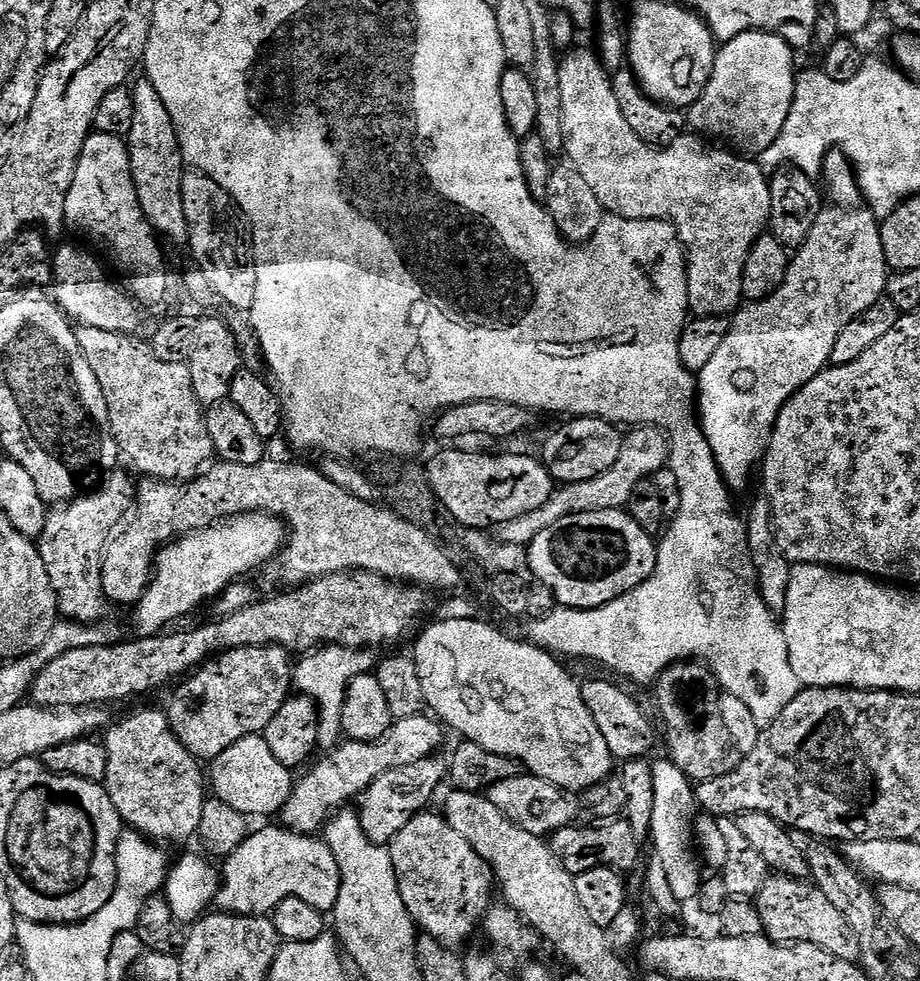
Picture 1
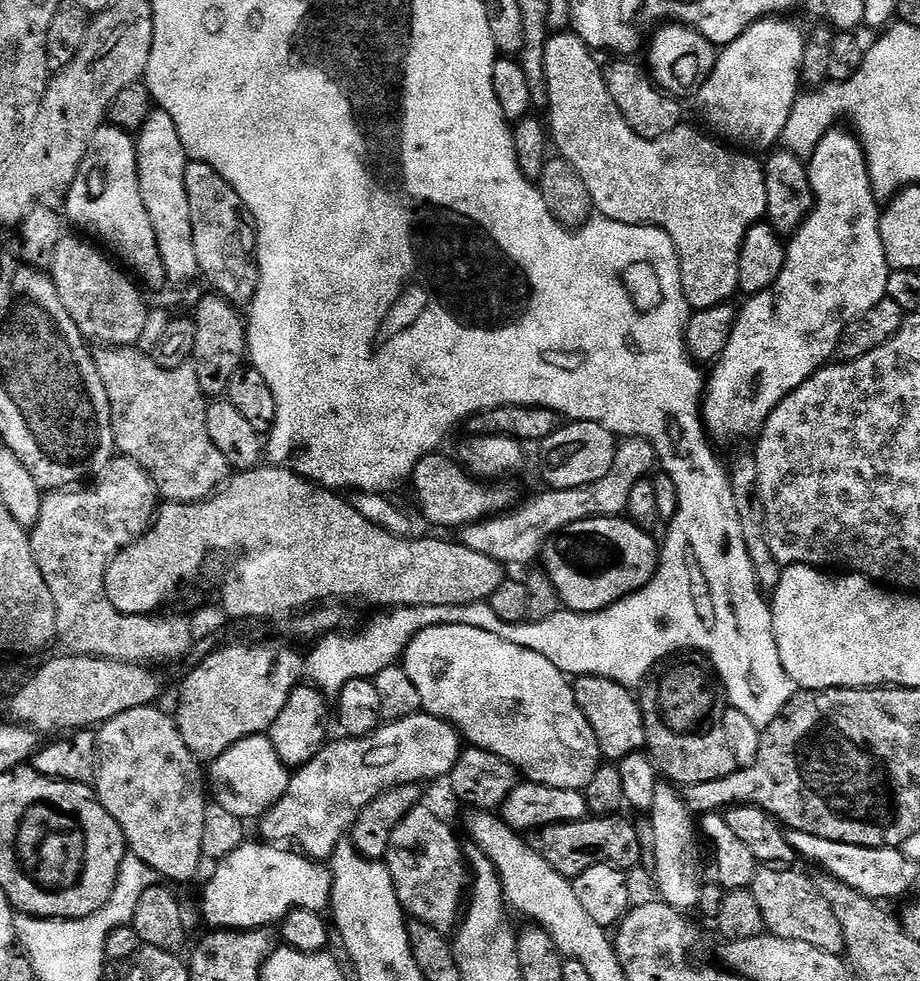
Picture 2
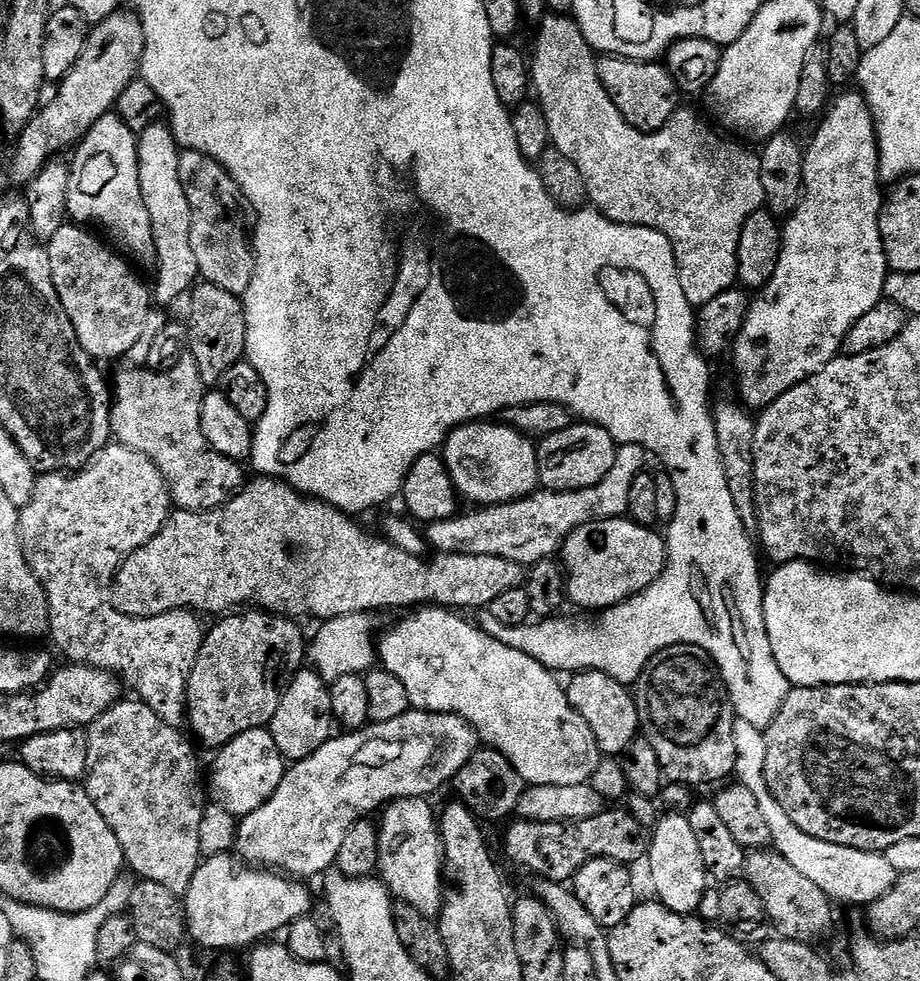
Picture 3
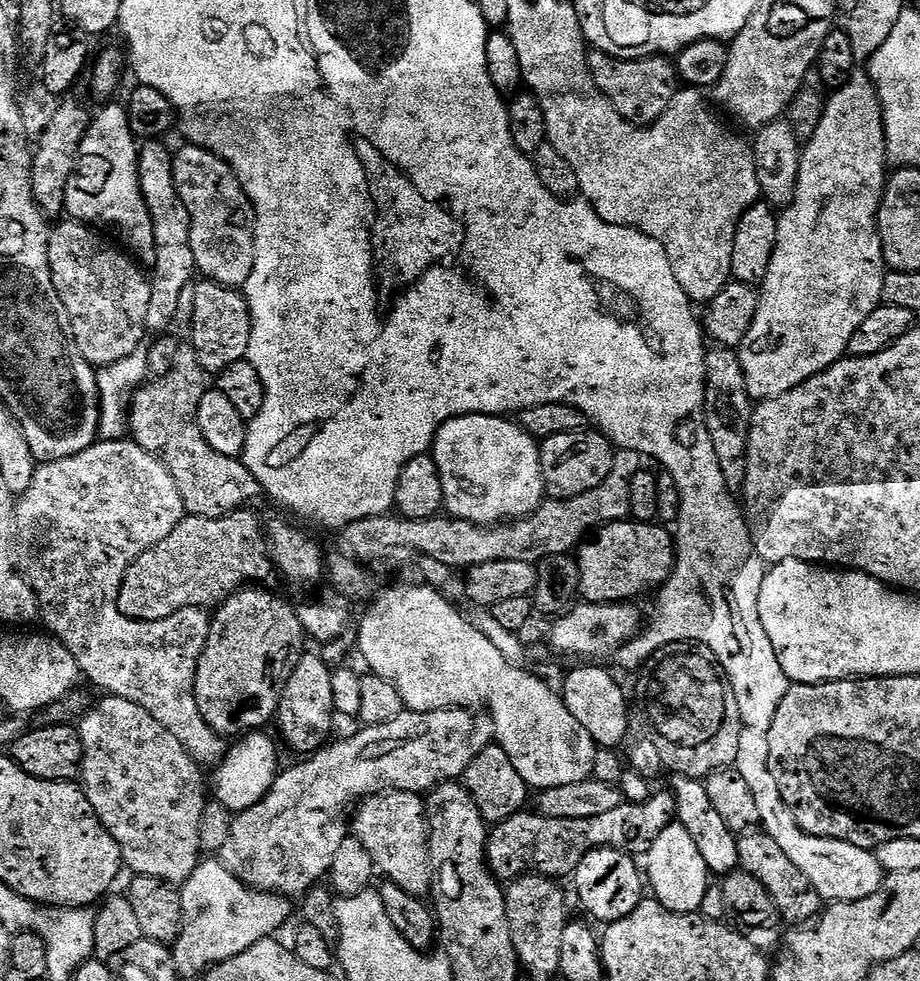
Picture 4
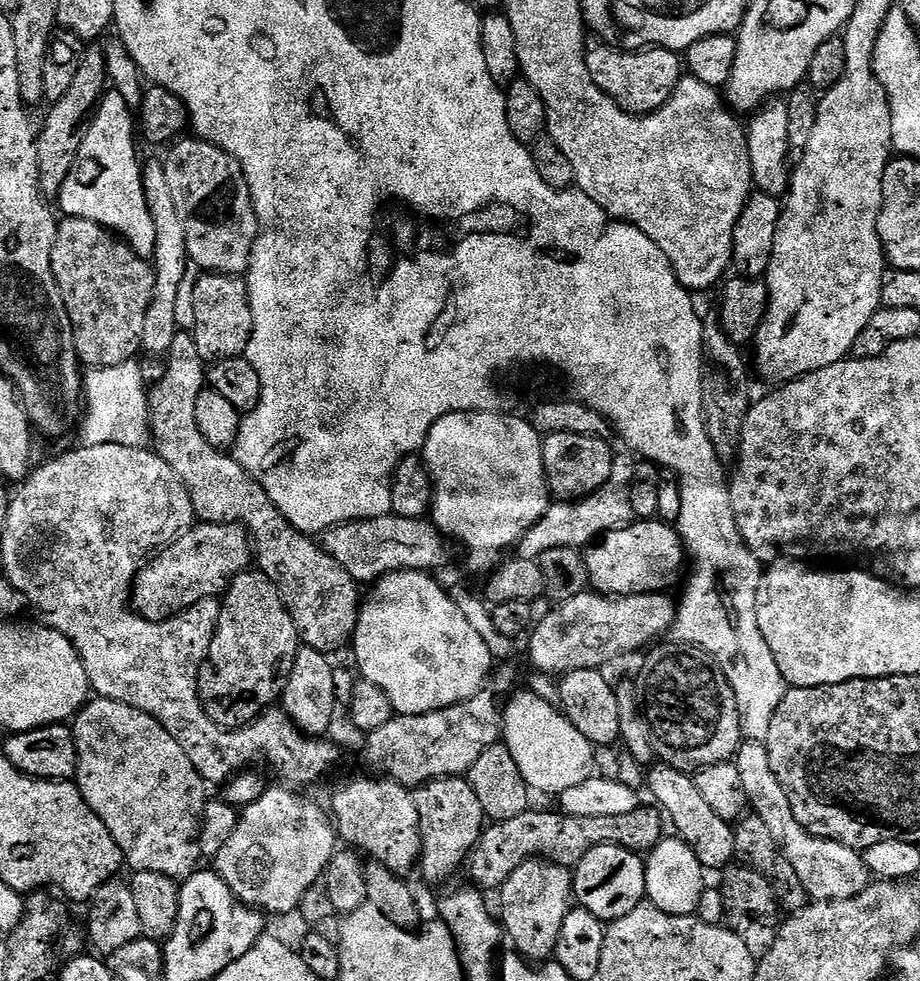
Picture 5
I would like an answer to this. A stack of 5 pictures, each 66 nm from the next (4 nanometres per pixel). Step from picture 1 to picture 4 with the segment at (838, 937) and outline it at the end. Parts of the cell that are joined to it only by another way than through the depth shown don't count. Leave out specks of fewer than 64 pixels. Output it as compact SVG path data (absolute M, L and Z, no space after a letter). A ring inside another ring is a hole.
M753 830L743 833L737 839L736 845L739 871L749 872L754 878L758 878L758 882L762 882L762 886L766 886L770 898L774 898L774 906L781 921L789 920L788 924L795 926L816 920L822 911L818 890L814 890L806 874L802 874L802 870L798 870L798 866L794 866L794 862L786 858L786 853L778 847L774 838L770 838L763 830Z

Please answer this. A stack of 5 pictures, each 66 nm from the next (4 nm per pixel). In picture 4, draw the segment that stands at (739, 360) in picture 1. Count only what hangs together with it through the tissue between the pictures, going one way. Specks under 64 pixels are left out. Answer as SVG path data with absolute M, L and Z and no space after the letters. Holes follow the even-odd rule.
M856 74L849 80L845 88L837 88L827 97L825 112L818 123L817 130L811 140L803 145L800 153L800 169L798 170L798 190L790 207L783 209L778 216L778 238L774 246L774 258L770 258L770 270L766 274L764 283L759 285L760 301L758 314L754 314L754 322L750 322L750 330L746 330L746 338L740 343L738 349L742 362L742 374L746 378L746 390L752 395L753 401L759 402L778 394L786 394L786 390L794 390L794 386L802 386L811 376L824 372L831 364L845 359L850 338L854 338L854 330L874 314L874 310L882 303L882 282L886 265L884 251L880 241L880 232L876 228L876 216L880 213L880 200L884 196L886 171L884 164L888 160L886 138L884 137L884 111L880 105L880 93L876 85L868 79L867 75Z

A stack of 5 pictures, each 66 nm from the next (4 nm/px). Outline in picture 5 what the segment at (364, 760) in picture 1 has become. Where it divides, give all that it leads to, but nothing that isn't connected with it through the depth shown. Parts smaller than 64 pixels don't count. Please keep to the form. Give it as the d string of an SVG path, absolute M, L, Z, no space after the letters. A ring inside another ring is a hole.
M508 666L501 668L504 669L501 672L499 669L491 677L490 686L461 704L417 716L393 715L392 720L382 726L382 730L367 733L365 762L374 771L380 772L376 774L383 774L409 790L429 784L432 780L441 780L443 776L464 776L474 762L478 762L482 750L494 746L501 739L502 700L496 697L496 692L507 697L513 691L512 683L516 680ZM288 786L269 787L261 796L240 812L238 826L234 826L234 834L230 834L226 846L218 850L214 858L214 870L230 886L230 890L250 908L265 914L271 912L295 913L300 907L302 898L310 886L321 883L328 863L338 851L338 833L336 825L312 800L299 796L299 791Z

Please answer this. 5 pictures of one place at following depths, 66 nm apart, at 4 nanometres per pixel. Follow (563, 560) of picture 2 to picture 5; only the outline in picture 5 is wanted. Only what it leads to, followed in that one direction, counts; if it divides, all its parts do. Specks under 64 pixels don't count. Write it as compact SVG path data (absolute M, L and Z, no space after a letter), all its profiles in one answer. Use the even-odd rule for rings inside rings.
M659 518L636 520L630 526L608 532L584 552L589 585L602 596L637 596L647 592L667 593L676 583L679 585L680 571L686 568L686 553L680 533L673 525Z

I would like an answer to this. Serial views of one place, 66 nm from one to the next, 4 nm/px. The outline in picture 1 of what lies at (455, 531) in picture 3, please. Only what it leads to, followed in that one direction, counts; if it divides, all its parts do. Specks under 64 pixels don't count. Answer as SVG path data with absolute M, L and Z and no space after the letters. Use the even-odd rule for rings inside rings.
M636 426L627 433L622 442L622 450L618 454L618 462L606 470L606 474L598 474L590 482L578 482L577 484L565 484L557 487L552 493L550 502L546 506L540 506L530 514L522 518L516 518L514 522L500 525L498 539L504 544L513 544L520 548L532 544L534 538L542 530L562 522L562 518L570 518L578 514L590 514L598 510L624 510L630 502L630 494L634 494L634 486L638 482L650 480L658 470L665 468L668 462L668 437L658 428L651 426Z

